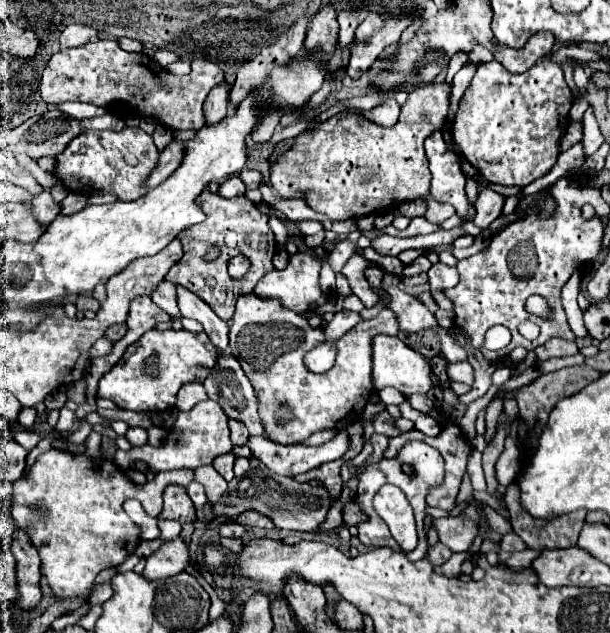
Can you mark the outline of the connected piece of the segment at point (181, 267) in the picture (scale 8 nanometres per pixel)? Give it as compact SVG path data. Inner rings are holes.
M208 189L198 195L198 207L206 213L206 219L198 225L192 225L190 229L184 229L178 239L184 247L184 257L168 271L166 279L172 283L180 283L192 293L196 293L200 299L204 299L212 311L222 319L230 321L234 315L234 305L240 295L252 293L256 283L274 269L272 257L276 255L276 239L272 229L268 227L268 215L264 215L256 203L252 203L248 197L234 197L224 199L218 197L218 193L210 193ZM210 249L218 249L220 255L212 261L206 259L206 253ZM234 255L246 255L252 261L252 271L242 279L234 281L228 277L228 259Z

